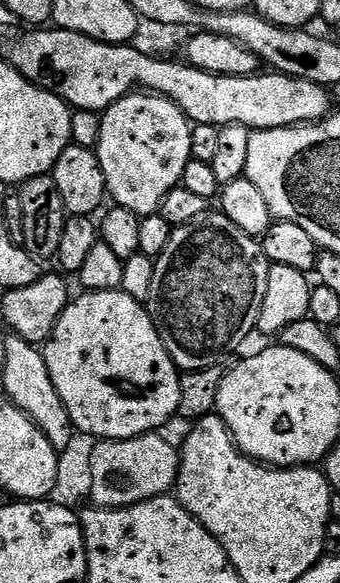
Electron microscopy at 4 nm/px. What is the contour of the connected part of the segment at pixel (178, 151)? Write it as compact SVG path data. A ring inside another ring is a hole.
M137 90L123 96L108 107L100 118L100 137L95 146L96 157L102 166L104 186L111 203L117 208L130 210L138 217L159 213L170 190L180 184L182 174L192 158L192 121L174 102L156 92Z

